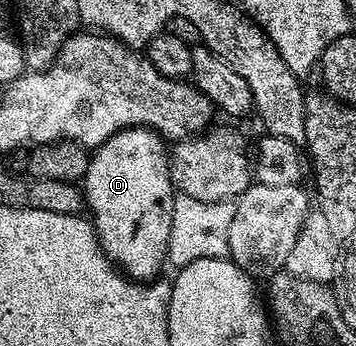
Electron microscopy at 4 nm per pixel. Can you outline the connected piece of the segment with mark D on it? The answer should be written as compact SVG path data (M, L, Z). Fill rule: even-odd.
M120 129L91 153L87 174L81 182L81 192L94 231L99 237L99 245L112 265L122 270L132 281L147 283L158 278L163 260L167 261L169 257L170 228L173 225L173 207L177 194L175 186L171 184L171 166L164 138L152 129Z

